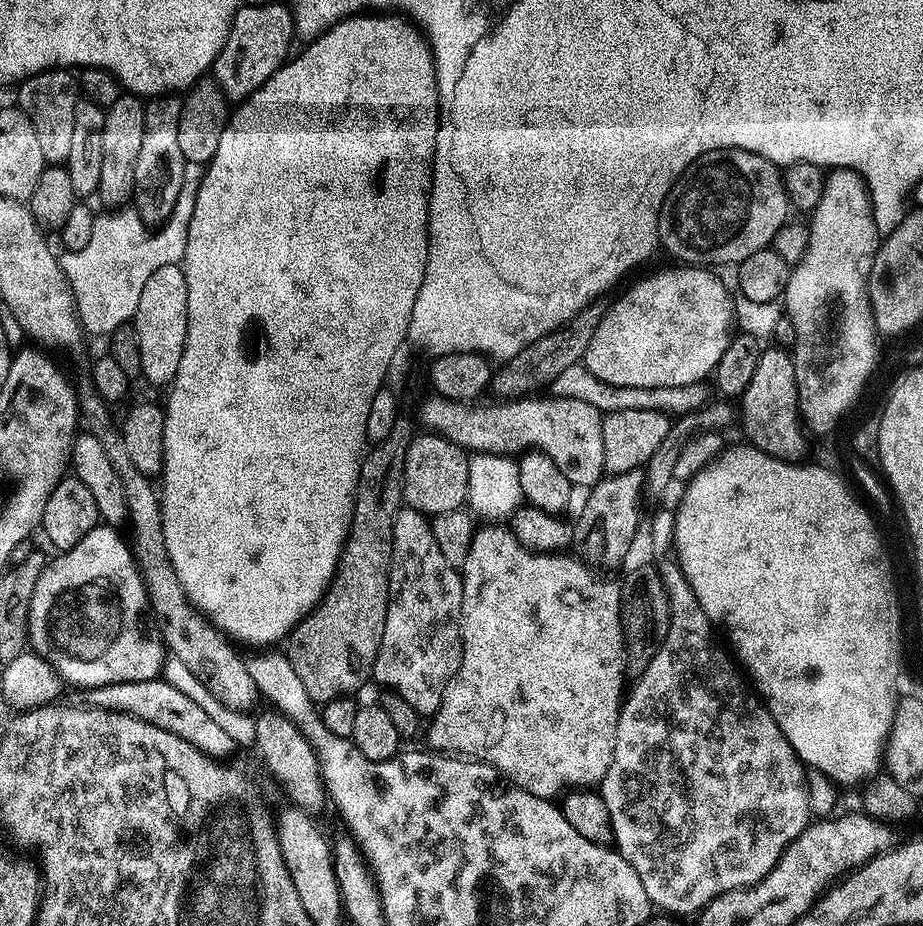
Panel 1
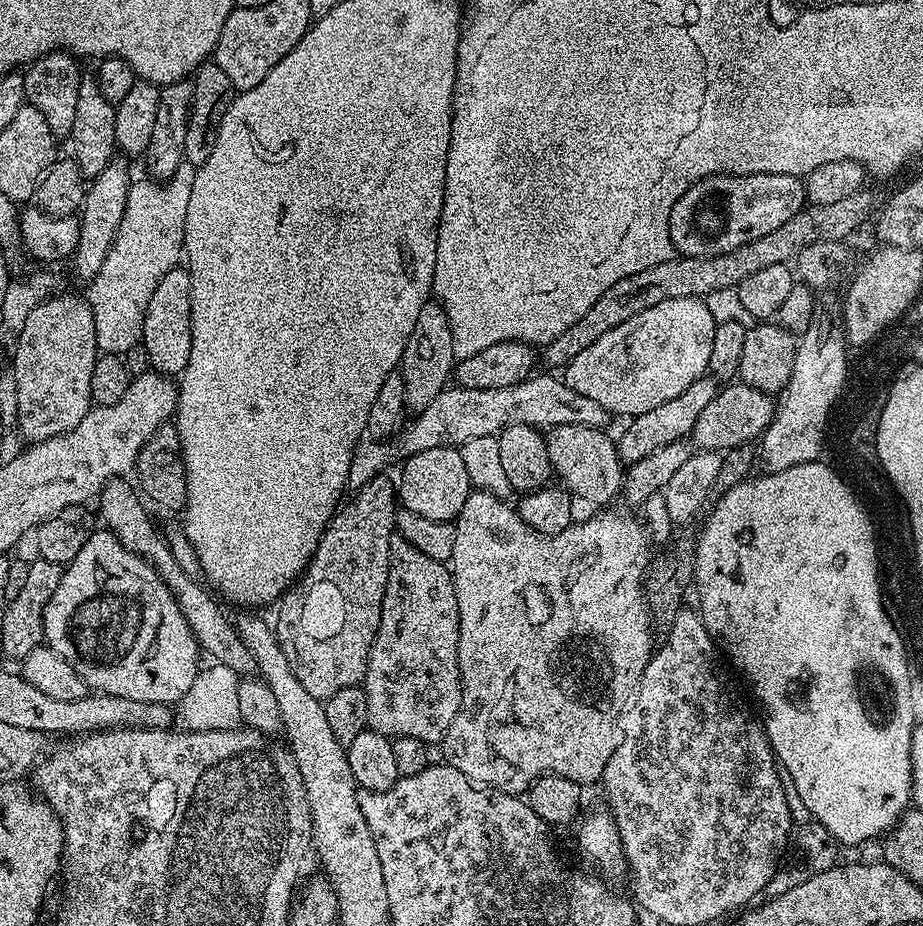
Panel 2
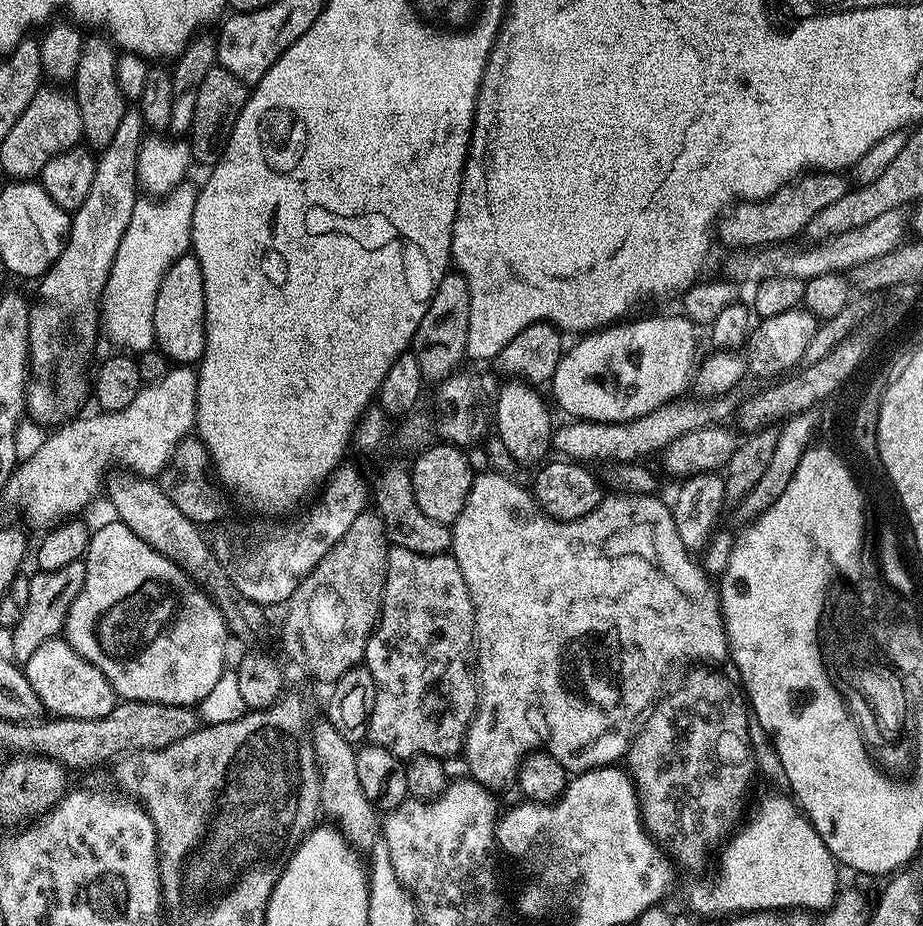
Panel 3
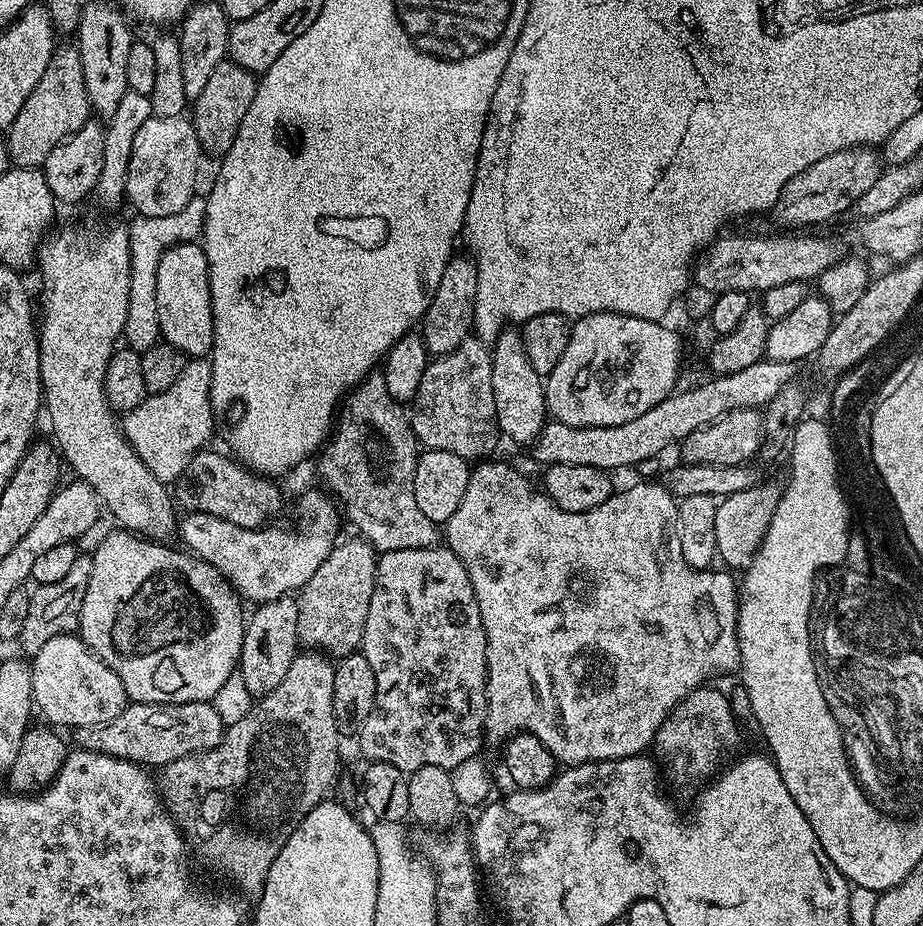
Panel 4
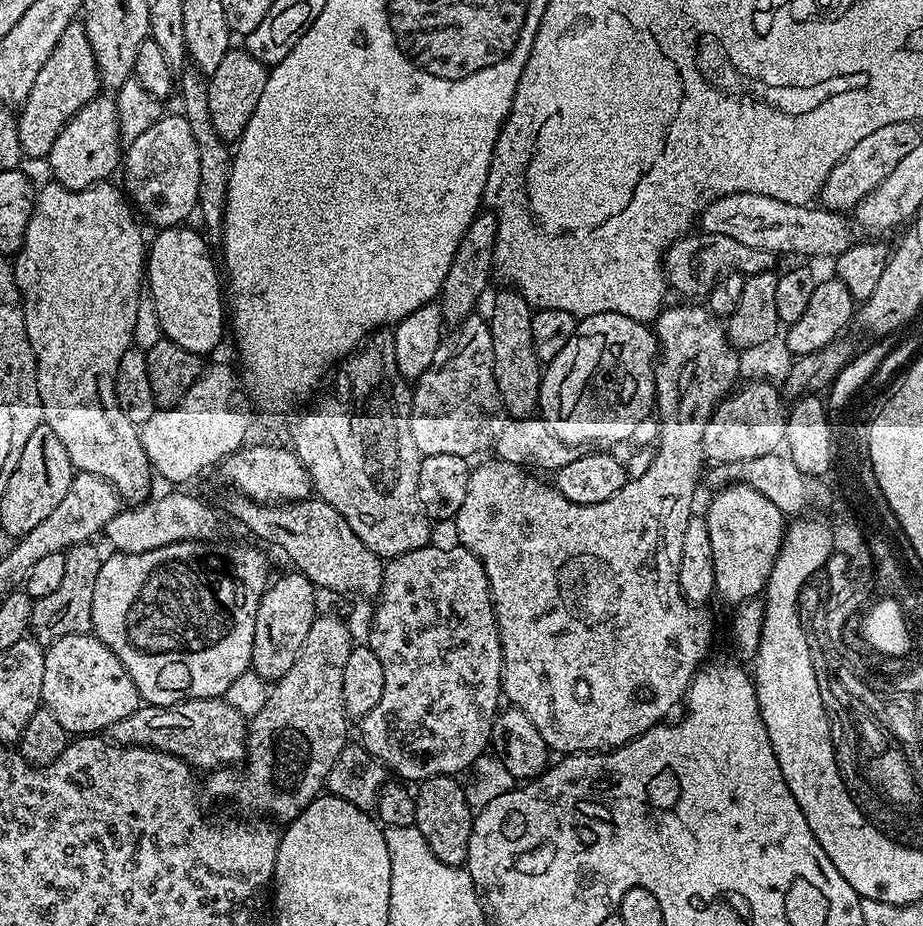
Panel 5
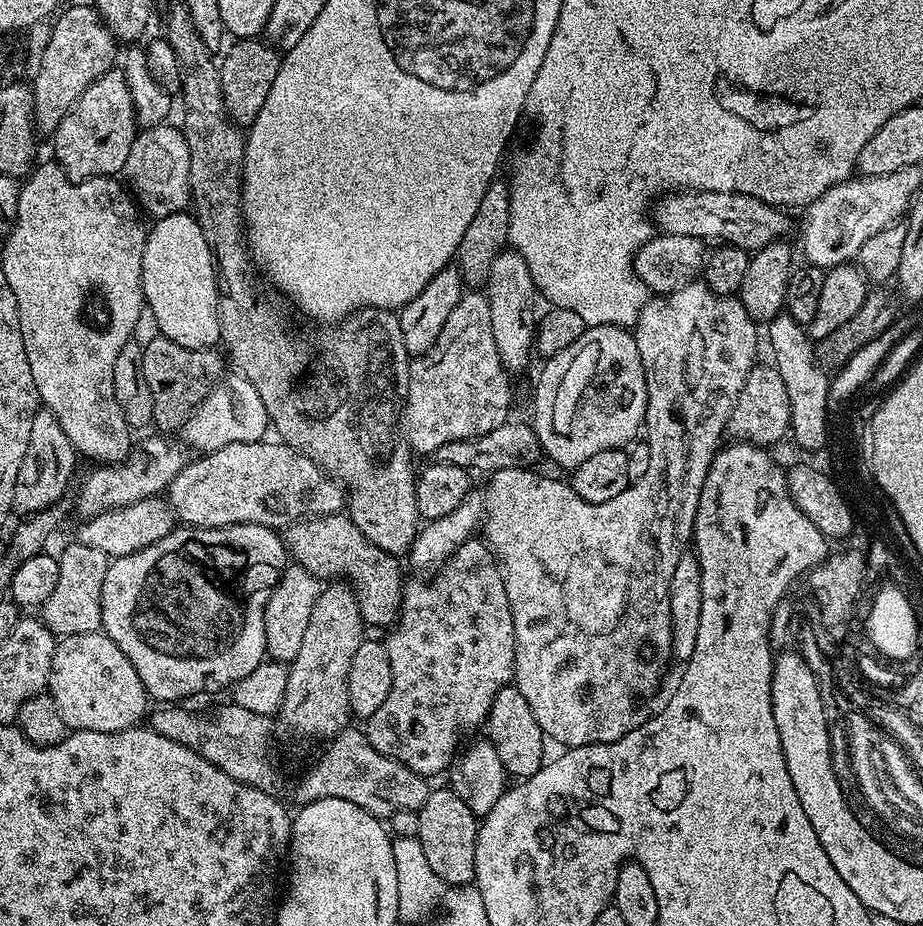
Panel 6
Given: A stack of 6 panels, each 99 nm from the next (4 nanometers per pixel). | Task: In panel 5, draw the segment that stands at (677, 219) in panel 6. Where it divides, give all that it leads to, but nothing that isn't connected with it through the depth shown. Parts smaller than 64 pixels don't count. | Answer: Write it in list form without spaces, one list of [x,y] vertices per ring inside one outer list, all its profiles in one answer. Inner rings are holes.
[[[735,192],[723,196],[704,207],[698,224],[710,234],[726,234],[742,246],[754,246],[773,254],[797,252],[800,256],[841,256],[849,246],[848,219],[838,212],[829,212],[823,206],[812,208],[808,204],[787,204],[762,194]]]

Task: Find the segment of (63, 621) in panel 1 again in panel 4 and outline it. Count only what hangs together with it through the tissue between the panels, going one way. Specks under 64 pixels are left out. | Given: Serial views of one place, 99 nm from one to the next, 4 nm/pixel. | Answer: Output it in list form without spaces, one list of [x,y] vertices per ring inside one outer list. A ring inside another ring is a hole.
[[[115,530],[100,545],[96,552],[91,553],[92,573],[90,582],[86,586],[86,598],[82,598],[82,614],[80,615],[80,627],[78,635],[92,653],[118,678],[122,678],[122,686],[126,690],[129,701],[137,704],[185,704],[195,700],[206,700],[212,702],[222,686],[226,685],[226,680],[237,671],[240,655],[242,654],[242,644],[244,642],[244,626],[246,623],[245,605],[235,588],[224,579],[224,575],[212,564],[205,560],[199,560],[197,556],[181,550],[179,547],[168,548],[167,543],[153,542],[148,538],[141,538],[136,534],[129,534],[124,530]]]

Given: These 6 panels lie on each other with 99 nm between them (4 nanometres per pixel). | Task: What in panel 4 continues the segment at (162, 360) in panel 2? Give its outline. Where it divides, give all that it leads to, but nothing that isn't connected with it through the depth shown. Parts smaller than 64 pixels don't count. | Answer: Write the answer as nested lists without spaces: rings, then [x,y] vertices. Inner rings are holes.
[[[199,243],[175,244],[162,254],[156,279],[158,326],[163,343],[174,346],[188,358],[204,358],[212,351],[214,322],[208,263]]]

